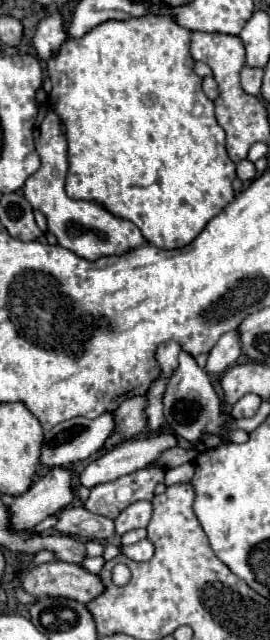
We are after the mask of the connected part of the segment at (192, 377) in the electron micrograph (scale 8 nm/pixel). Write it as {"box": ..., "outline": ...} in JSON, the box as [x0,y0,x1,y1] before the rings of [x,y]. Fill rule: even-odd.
{"box":[163,351,231,441],"outline":[[[187,351],[179,353],[179,365],[167,381],[167,389],[163,395],[163,413],[173,433],[187,441],[197,441],[203,433],[223,435],[221,425],[231,421],[231,417],[221,419],[221,401],[213,391],[207,373],[197,365],[197,361]]]}

